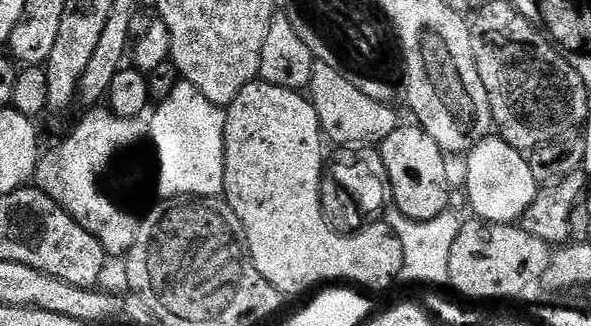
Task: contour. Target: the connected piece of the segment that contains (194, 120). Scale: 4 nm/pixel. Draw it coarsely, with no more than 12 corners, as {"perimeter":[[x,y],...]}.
{"perimeter":[[191,83],[153,108],[163,200],[224,192],[226,112]]}

